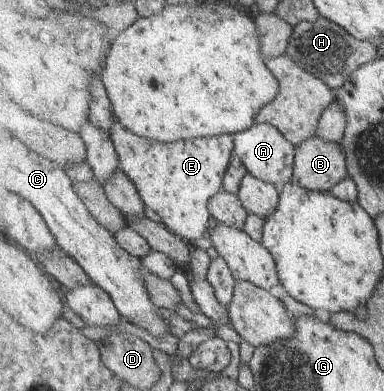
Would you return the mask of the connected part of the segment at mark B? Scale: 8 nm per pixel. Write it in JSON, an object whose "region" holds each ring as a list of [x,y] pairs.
{"region":[[[316,136],[297,147],[292,182],[309,191],[332,192],[348,177],[347,171],[341,144]]]}

